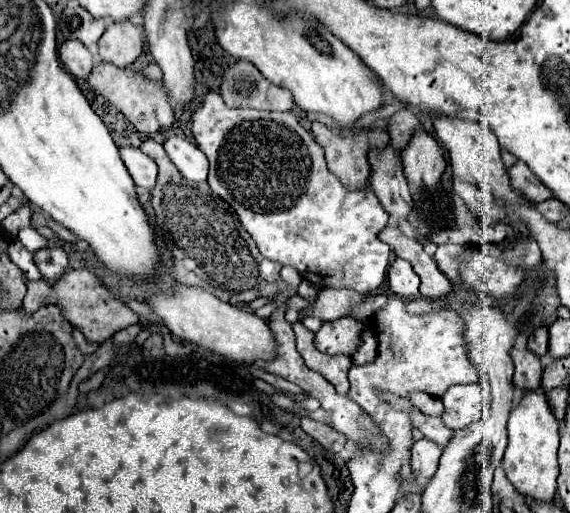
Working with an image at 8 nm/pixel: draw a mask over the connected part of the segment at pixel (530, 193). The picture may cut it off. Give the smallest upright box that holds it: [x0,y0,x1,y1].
[507,161,551,203]

